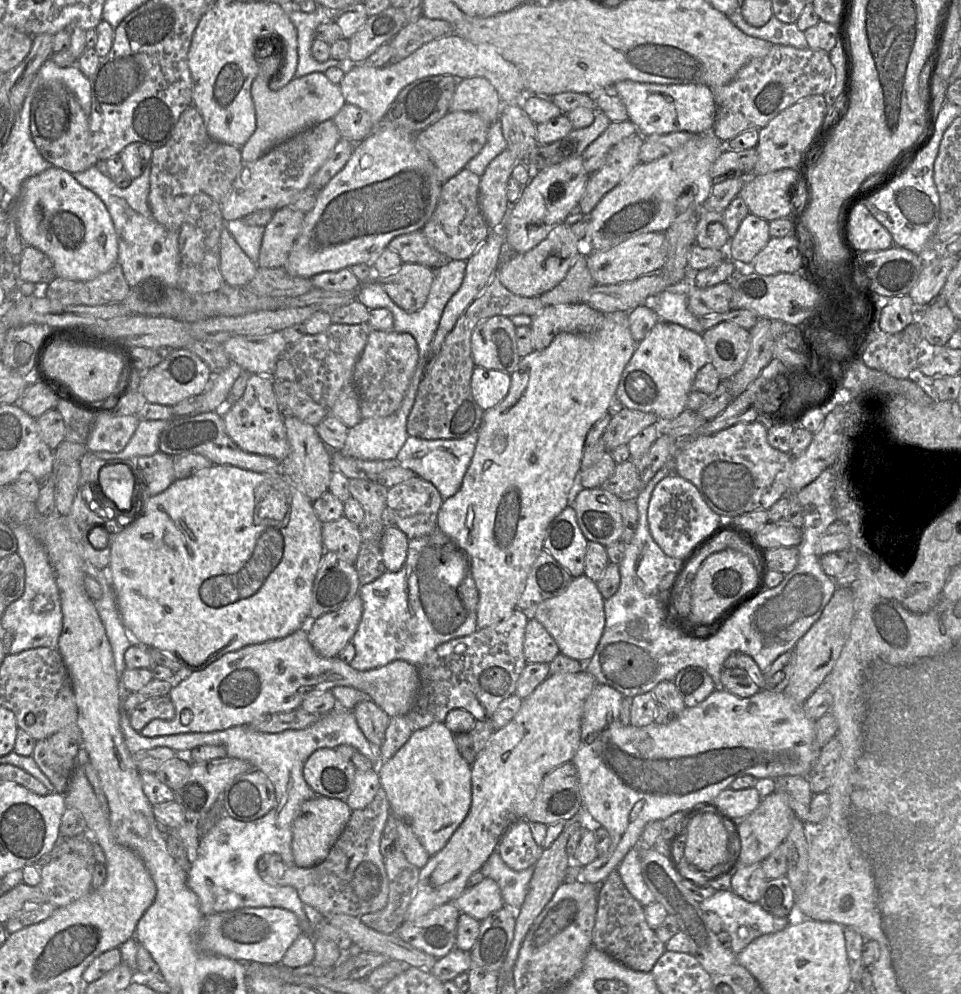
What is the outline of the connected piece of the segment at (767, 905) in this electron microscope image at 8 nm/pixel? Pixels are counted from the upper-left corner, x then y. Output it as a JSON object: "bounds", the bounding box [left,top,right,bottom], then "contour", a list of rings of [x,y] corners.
{"bounds":[759,876,796,921],"contour":[[[786,876],[767,880],[759,900],[761,907],[776,917],[793,921],[796,894]]]}

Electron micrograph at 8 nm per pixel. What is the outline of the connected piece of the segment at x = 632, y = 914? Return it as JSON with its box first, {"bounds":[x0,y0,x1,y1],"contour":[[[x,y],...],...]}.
{"bounds":[593,871,666,972],"contour":[[[613,871],[599,885],[593,946],[615,961],[639,972],[651,972],[666,951],[665,944],[647,924],[644,907],[627,890],[618,871]]]}

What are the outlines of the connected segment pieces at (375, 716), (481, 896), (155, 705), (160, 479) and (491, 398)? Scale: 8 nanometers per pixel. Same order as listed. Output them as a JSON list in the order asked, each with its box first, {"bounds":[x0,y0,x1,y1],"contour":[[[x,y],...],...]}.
[{"bounds":[352,700,391,746],"contour":[[[372,700],[363,701],[352,710],[365,737],[381,746],[391,718]]]},{"bounds":[454,877,505,921],"contour":[[[486,877],[477,885],[467,887],[454,903],[461,913],[478,921],[484,920],[505,906],[498,884]]]},{"bounds":[130,696,175,732],"contour":[[[167,696],[148,698],[138,704],[130,714],[132,728],[140,732],[153,719],[171,720],[175,716],[175,708]]]},{"bounds":[131,451,175,496],"contour":[[[161,451],[150,456],[137,456],[131,459],[136,483],[138,476],[146,482],[149,496],[157,495],[166,490],[175,480],[173,456]]]},{"bounds":[472,366,511,411],"contour":[[[475,366],[472,378],[472,394],[478,405],[485,411],[499,404],[508,394],[511,374]]]}]

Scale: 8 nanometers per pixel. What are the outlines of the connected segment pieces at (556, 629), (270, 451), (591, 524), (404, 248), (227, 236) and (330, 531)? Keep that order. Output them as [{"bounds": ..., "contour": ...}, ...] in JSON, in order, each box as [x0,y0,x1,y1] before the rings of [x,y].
[{"bounds":[530,574,605,661],"contour":[[[583,574],[574,577],[561,595],[539,603],[530,613],[530,618],[544,626],[556,641],[561,654],[577,661],[589,661],[605,627],[604,598],[597,584]]]},{"bounds":[222,374,289,463],"contour":[[[250,374],[245,391],[240,399],[227,404],[222,410],[226,432],[244,451],[270,456],[282,463],[289,453],[284,416],[273,391],[274,379],[270,376]]]},{"bounds":[573,488,623,546],"contour":[[[583,488],[573,508],[578,525],[588,541],[608,546],[623,533],[621,499],[602,488]]]},{"bounds":[388,230,452,269],"contour":[[[417,230],[411,233],[402,234],[392,239],[388,246],[394,250],[401,258],[403,263],[417,263],[427,266],[431,269],[436,269],[447,265],[452,259],[447,255],[433,248],[422,230]]]},{"bounds":[220,229,259,286],"contour":[[[227,229],[220,237],[220,270],[226,283],[246,286],[254,279],[259,266],[241,249]]]},{"bounds":[322,515,361,566],"contour":[[[344,515],[337,520],[322,523],[322,542],[325,551],[334,552],[345,562],[355,566],[361,545],[358,525]]]}]

